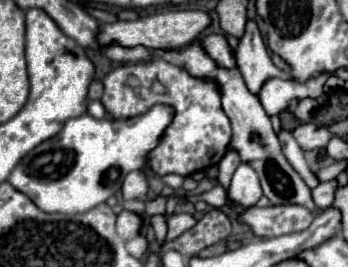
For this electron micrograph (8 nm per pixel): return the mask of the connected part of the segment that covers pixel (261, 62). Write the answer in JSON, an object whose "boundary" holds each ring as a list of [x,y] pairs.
{"boundary":[[[255,19],[247,21],[245,35],[239,39],[235,57],[237,57],[237,67],[241,69],[241,75],[249,87],[249,91],[253,91],[253,93],[259,93],[261,85],[271,77],[295,80],[291,72],[281,71],[273,65]]]}

